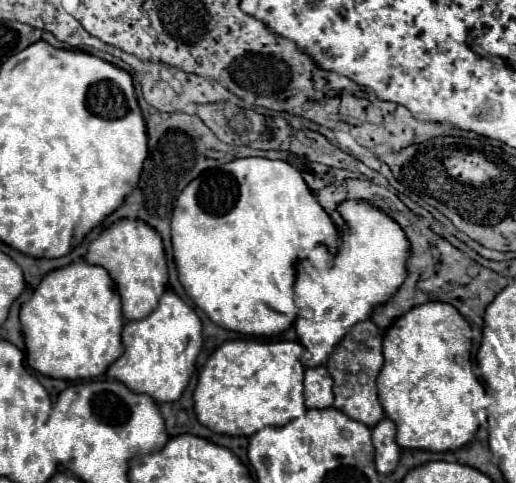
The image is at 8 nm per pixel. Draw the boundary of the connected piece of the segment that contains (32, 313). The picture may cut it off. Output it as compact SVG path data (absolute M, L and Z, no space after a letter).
M85 260L51 270L19 312L25 336L27 366L39 374L63 380L87 380L107 372L121 356L123 314L109 272Z

